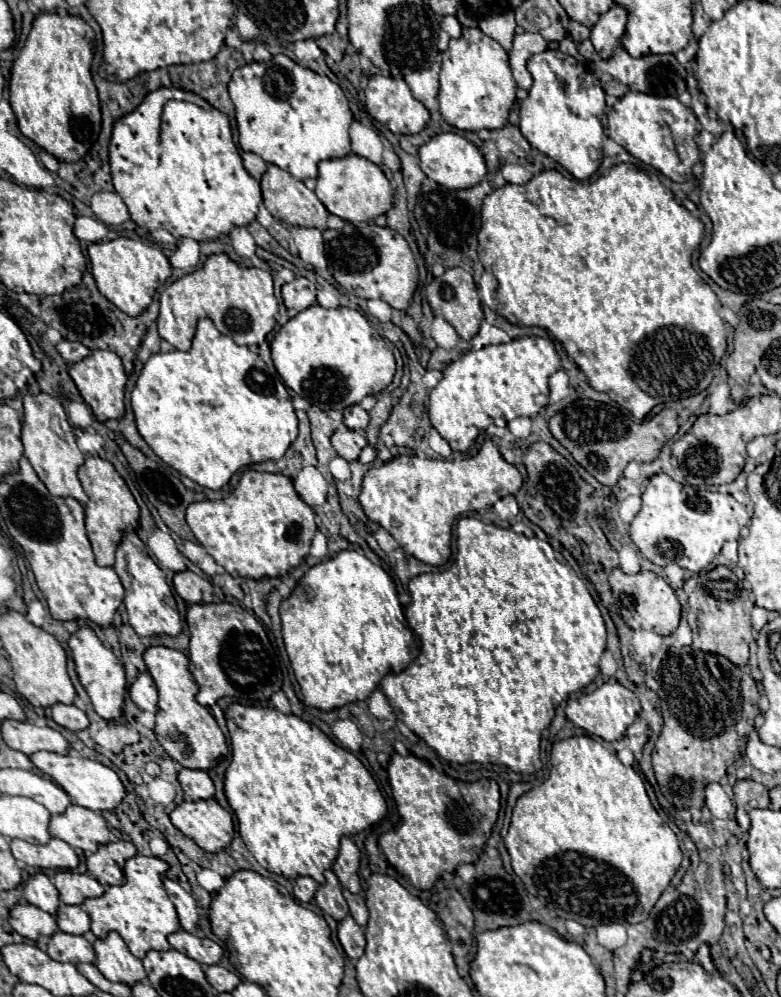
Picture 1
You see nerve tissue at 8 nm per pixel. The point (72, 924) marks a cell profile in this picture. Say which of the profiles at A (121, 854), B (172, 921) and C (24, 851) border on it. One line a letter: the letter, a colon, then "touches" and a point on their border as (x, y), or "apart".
A: apart
B: touches (88, 915)
C: apart

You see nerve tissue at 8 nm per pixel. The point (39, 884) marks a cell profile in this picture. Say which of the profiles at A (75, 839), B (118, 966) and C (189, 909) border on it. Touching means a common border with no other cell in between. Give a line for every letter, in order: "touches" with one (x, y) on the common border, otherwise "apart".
A: apart
B: apart
C: apart

